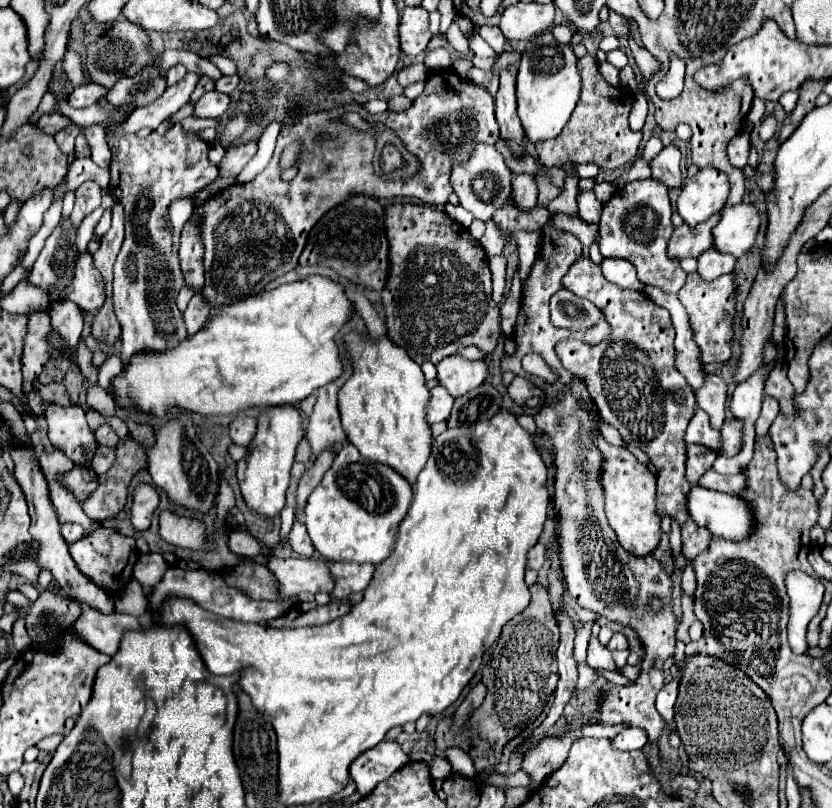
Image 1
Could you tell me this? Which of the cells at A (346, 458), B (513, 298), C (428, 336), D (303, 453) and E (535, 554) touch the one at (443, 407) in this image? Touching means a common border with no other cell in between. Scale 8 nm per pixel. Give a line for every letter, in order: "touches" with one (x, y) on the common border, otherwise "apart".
A: apart
B: apart
C: apart
D: apart
E: apart

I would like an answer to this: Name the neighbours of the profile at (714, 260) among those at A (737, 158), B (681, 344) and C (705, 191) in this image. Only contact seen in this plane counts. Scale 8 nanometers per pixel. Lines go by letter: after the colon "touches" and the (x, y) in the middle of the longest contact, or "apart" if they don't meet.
A: apart
B: apart
C: apart

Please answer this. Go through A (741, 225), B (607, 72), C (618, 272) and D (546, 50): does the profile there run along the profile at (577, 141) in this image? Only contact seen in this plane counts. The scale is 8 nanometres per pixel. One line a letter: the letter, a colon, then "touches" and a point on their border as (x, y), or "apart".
A: apart
B: touches (614, 85)
C: apart
D: touches (567, 122)

